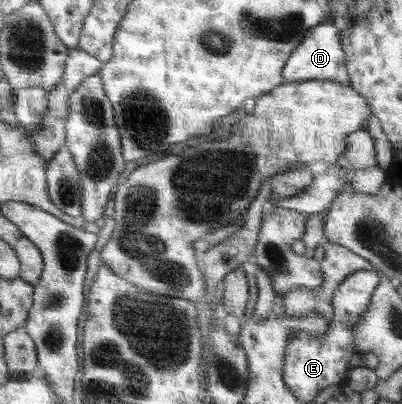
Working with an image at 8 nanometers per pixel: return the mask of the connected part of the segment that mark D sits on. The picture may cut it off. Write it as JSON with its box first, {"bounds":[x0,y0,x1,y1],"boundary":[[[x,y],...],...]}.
{"bounds":[282,18,350,86],"boundary":[[[334,18],[323,21],[316,27],[311,27],[304,39],[292,55],[287,59],[282,70],[284,82],[300,82],[309,79],[328,79],[345,86],[350,86],[350,80],[346,71],[346,58],[342,50],[343,31],[334,26]]]}

